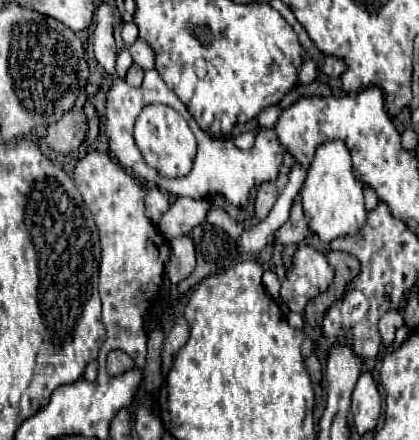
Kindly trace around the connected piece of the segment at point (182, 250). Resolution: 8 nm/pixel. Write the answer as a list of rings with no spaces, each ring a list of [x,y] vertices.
[[[179,237],[169,241],[169,261],[165,265],[165,273],[169,275],[171,283],[179,283],[195,269],[195,245],[193,239]]]

